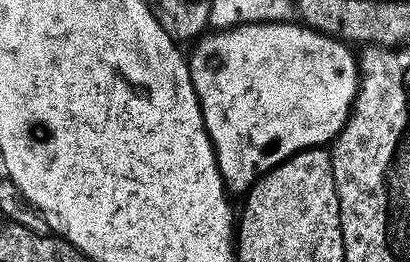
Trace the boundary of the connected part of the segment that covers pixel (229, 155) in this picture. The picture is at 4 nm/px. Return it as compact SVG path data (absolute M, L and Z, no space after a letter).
M297 22L241 24L237 28L210 31L208 34L202 35L192 45L192 48L193 53L190 51L187 56L191 82L195 86L195 94L201 107L205 129L209 135L210 142L213 143L213 152L217 155L217 169L220 170L221 179L224 180L226 189L230 193L248 193L259 177L270 172L276 164L283 163L288 156L294 156L296 152L302 152L305 148L319 148L328 145L337 139L342 126L349 120L353 99L357 97L359 60L355 55L354 49L348 43L338 40L335 36L325 36L322 32L317 32L314 28L304 27Z

